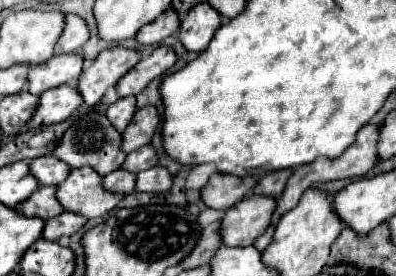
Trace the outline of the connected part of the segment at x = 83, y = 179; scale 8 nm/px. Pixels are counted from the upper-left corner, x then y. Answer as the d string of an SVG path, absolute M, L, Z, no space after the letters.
M81 167L71 169L67 181L57 187L57 197L65 211L73 211L87 219L93 219L113 211L125 195L107 191L103 187L103 175L99 175L95 169Z

